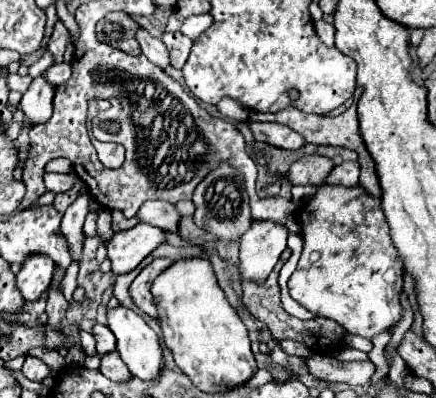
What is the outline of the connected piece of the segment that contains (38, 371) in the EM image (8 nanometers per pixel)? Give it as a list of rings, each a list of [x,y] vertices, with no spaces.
[[[27,357],[23,363],[23,375],[31,381],[43,381],[45,377],[57,377],[57,371],[49,369],[41,359],[37,357]]]

